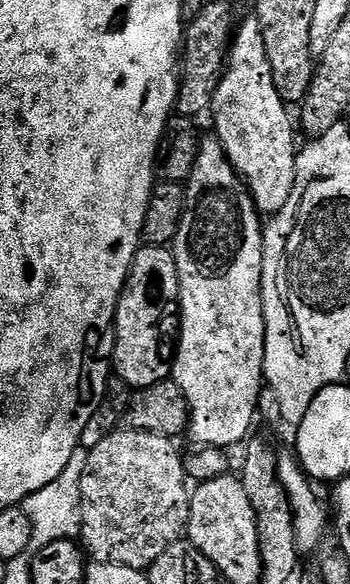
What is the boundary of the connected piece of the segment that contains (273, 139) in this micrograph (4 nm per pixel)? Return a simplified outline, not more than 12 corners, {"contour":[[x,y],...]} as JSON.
{"contour":[[259,19],[239,25],[215,135],[257,208],[294,190],[294,116]]}

